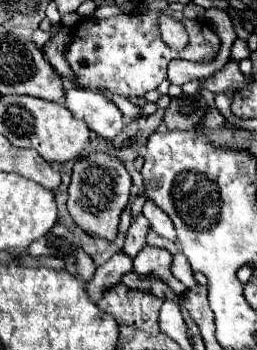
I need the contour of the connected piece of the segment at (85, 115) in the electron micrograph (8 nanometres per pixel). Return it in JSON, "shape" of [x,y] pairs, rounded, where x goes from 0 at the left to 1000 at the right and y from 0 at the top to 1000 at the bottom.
{"shape":[[[276,251],[253,257],[245,297],[268,309],[268,320],[284,320],[292,337],[331,343],[339,360],[401,394],[447,394],[486,360],[471,314],[401,269]]]}

